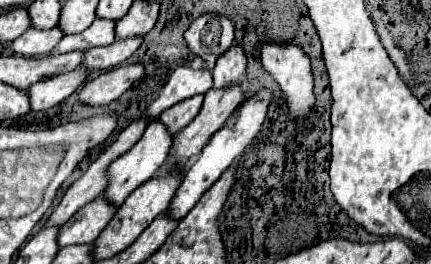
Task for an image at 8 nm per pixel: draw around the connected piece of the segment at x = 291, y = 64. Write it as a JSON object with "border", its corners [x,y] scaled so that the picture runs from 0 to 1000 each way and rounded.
{"border":[[[613,159],[608,250],[650,318],[654,356],[682,424],[682,447],[710,439],[729,394],[724,273],[715,205],[677,159]]]}

